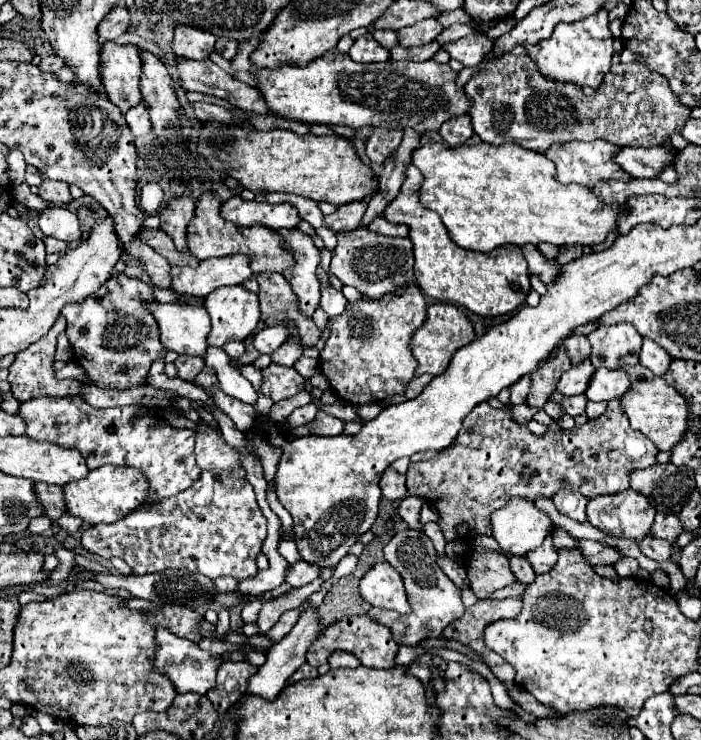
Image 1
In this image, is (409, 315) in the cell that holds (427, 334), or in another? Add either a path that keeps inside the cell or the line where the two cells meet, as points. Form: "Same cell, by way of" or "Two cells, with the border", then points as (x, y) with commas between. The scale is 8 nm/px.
Two cells, with the border (415, 376), (416, 369), (418, 368), (418, 361), (416, 361), (416, 358), (412, 353), (411, 340), (414, 336), (414, 333), (426, 322), (427, 306)

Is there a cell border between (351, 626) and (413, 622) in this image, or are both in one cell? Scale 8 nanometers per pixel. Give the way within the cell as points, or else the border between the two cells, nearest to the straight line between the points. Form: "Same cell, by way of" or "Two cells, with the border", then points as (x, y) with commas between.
Two cells, with the border (368, 614), (374, 621), (390, 628), (394, 641), (399, 646)

